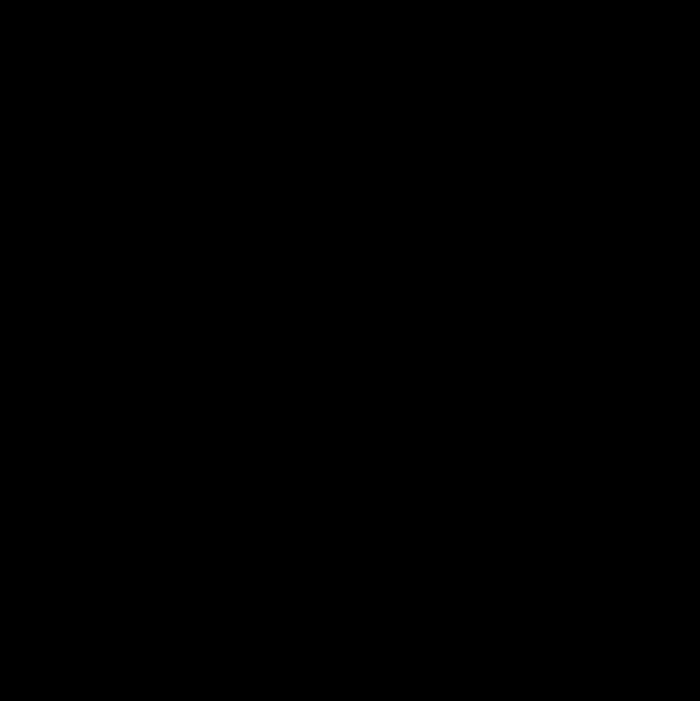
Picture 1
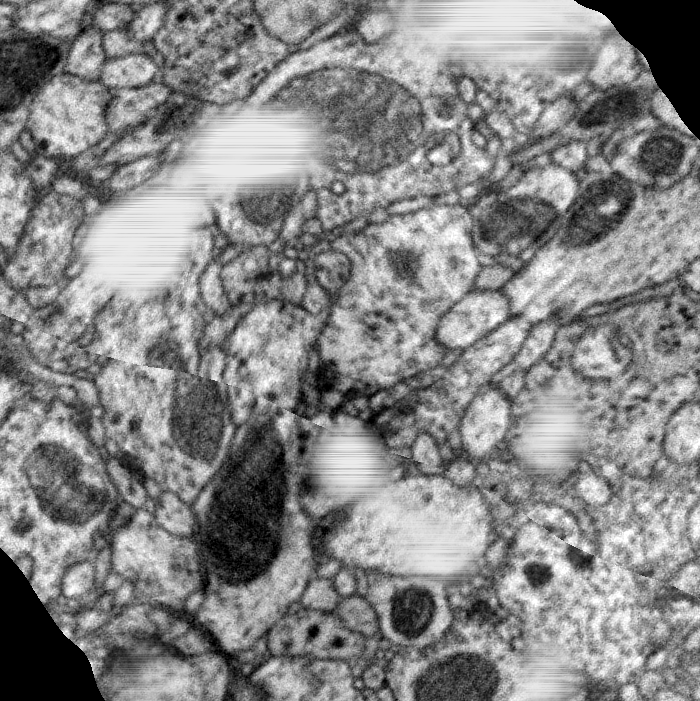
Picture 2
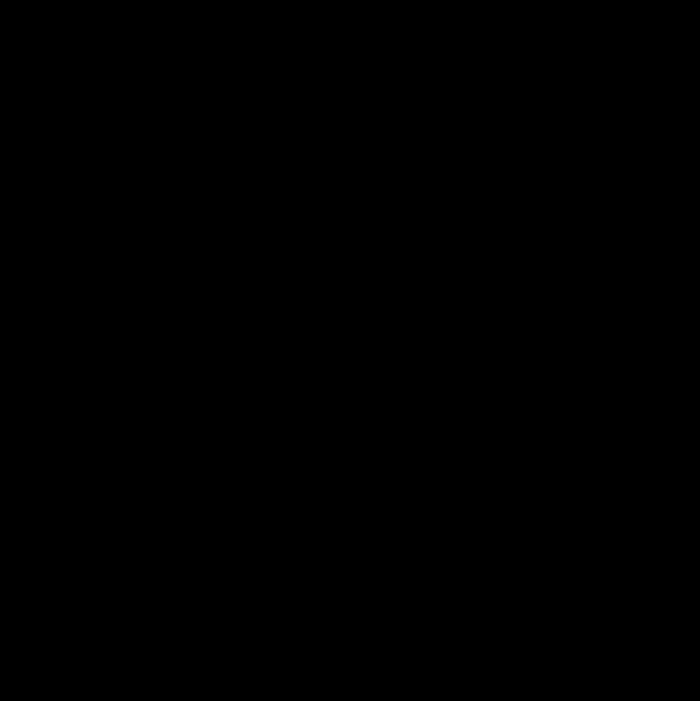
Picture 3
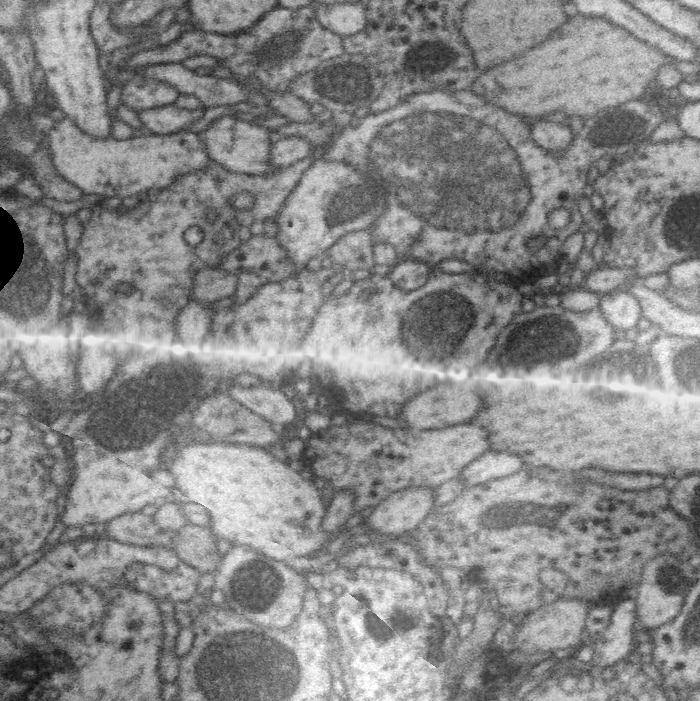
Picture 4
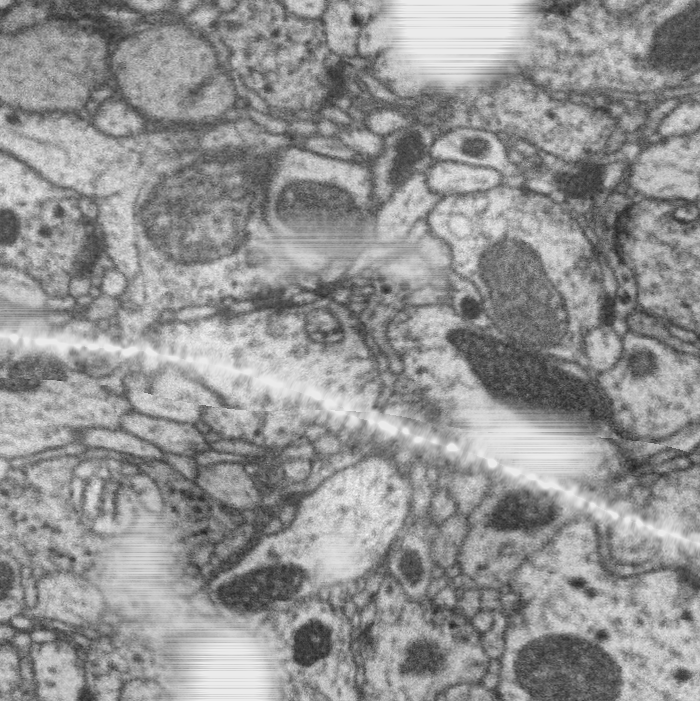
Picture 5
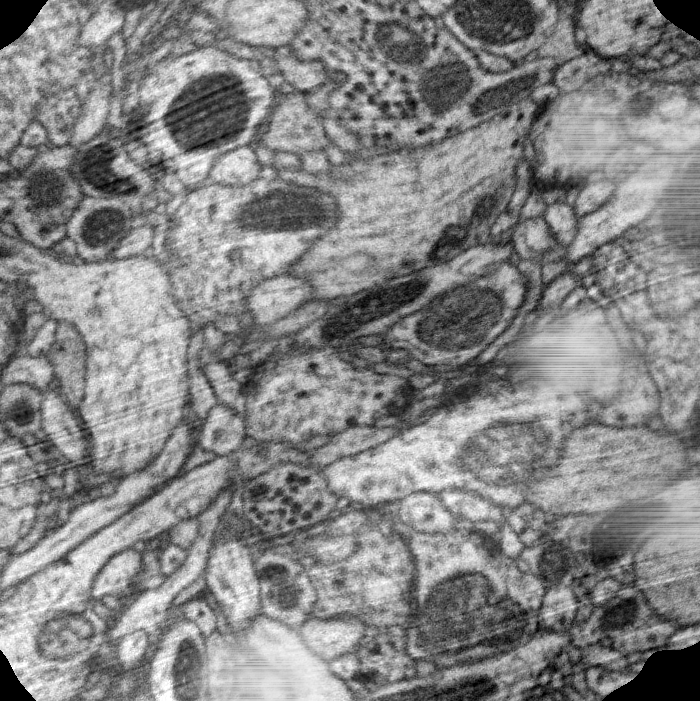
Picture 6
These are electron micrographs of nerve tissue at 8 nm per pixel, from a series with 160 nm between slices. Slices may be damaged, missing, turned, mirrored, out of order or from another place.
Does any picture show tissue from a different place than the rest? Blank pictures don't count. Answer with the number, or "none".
none

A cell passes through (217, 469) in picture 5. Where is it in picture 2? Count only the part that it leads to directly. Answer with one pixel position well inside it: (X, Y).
(484, 426)

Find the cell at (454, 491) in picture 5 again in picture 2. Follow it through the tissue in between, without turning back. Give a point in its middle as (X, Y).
(320, 593)

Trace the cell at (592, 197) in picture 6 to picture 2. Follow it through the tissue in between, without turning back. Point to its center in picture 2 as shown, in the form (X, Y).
(617, 65)

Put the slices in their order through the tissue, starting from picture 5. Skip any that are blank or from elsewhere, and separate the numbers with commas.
5, 2, 4, 6

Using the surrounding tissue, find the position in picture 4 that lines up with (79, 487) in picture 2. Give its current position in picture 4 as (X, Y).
(27, 287)

